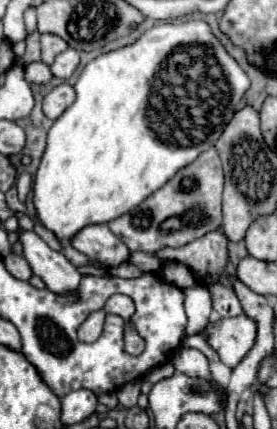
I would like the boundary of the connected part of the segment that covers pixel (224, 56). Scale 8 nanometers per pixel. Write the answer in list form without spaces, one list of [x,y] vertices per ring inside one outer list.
[[[202,20],[158,24],[132,46],[94,58],[74,84],[76,102],[48,132],[48,144],[32,188],[40,224],[54,232],[60,242],[70,242],[88,224],[108,224],[124,216],[162,188],[174,172],[216,144],[248,86],[246,72]]]

